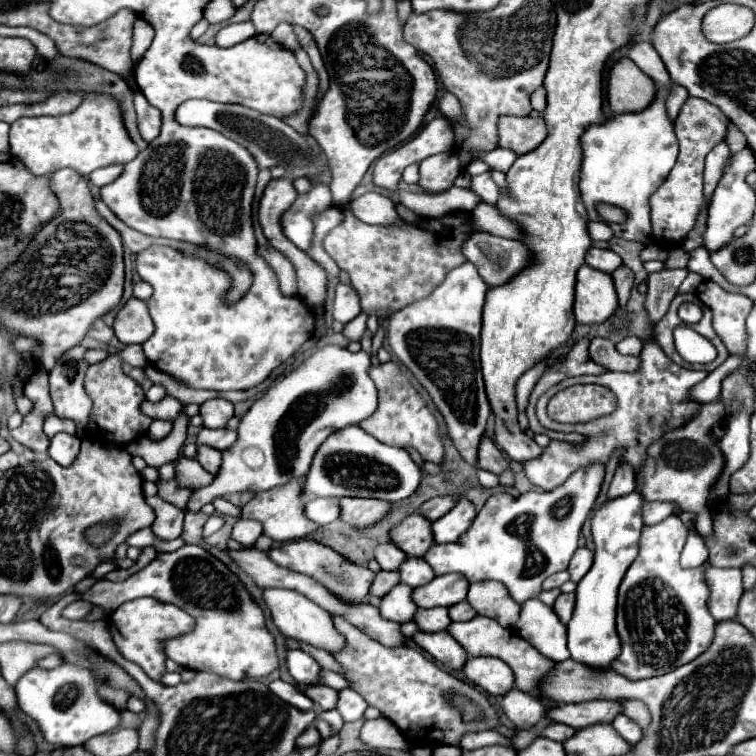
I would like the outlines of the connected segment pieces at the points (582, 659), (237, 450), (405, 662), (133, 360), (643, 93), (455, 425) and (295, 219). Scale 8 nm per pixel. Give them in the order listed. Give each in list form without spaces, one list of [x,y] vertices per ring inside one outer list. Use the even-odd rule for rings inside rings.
[[[633,491],[621,499],[611,499],[601,505],[601,509],[591,517],[593,541],[595,541],[595,561],[591,571],[577,583],[577,605],[575,613],[567,625],[569,653],[579,663],[589,663],[589,667],[611,667],[613,659],[619,655],[621,645],[615,631],[615,605],[619,583],[637,557],[637,543],[643,529],[641,517],[643,497]]]
[[[327,345],[313,353],[301,367],[297,367],[291,375],[271,387],[261,399],[253,403],[253,407],[241,417],[237,427],[237,443],[222,452],[221,471],[213,479],[211,485],[201,487],[191,493],[187,509],[197,513],[201,505],[211,503],[215,497],[229,493],[261,493],[275,487],[281,487],[293,479],[303,479],[309,471],[309,463],[317,451],[317,447],[341,427],[357,425],[361,419],[367,419],[377,409],[377,387],[369,379],[367,369],[371,365],[371,357],[365,351],[351,353],[345,347]]]
[[[331,615],[331,619],[335,629],[345,637],[345,647],[333,653],[333,657],[343,667],[343,677],[349,681],[349,687],[357,691],[369,705],[377,707],[409,739],[411,745],[445,743],[461,747],[459,741],[467,731],[495,729],[501,723],[497,709],[477,687],[445,673],[417,649],[411,647],[389,649],[379,641],[371,639],[369,635],[365,635],[355,625],[351,625],[345,617]],[[447,691],[457,691],[473,699],[485,711],[485,719],[477,723],[463,723],[459,711],[447,705],[443,697]]]
[[[127,345],[119,355],[111,355],[95,365],[91,365],[85,373],[85,391],[93,399],[93,409],[89,417],[89,437],[99,443],[117,443],[127,445],[133,439],[145,435],[151,421],[147,415],[141,413],[141,403],[145,401],[145,391],[139,387],[137,381],[127,377],[121,369],[121,363],[127,361],[135,367],[145,367],[147,359],[141,351],[141,345]]]
[[[629,57],[619,59],[607,83],[607,99],[615,115],[637,113],[653,103],[657,95],[657,85],[647,77]]]
[[[465,263],[453,271],[447,273],[445,281],[427,297],[421,301],[415,301],[413,305],[403,307],[388,320],[387,340],[395,358],[403,365],[409,367],[409,371],[419,379],[419,383],[427,389],[433,403],[439,407],[441,415],[445,417],[449,435],[461,453],[461,457],[477,467],[477,447],[481,443],[481,437],[485,433],[487,417],[491,413],[485,389],[483,389],[483,377],[481,377],[481,365],[479,365],[479,329],[481,329],[481,311],[485,303],[487,285],[479,277],[475,265]]]
[[[315,183],[307,195],[299,195],[297,201],[283,215],[285,235],[303,251],[311,247],[313,241],[313,217],[323,213],[333,205],[331,191],[323,183]]]

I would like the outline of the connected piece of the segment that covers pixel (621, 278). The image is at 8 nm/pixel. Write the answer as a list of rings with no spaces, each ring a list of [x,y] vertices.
[[[623,265],[621,269],[613,271],[611,277],[615,281],[615,289],[617,289],[617,295],[619,295],[619,307],[625,307],[627,301],[629,301],[629,293],[633,289],[633,281],[635,281],[633,271]]]

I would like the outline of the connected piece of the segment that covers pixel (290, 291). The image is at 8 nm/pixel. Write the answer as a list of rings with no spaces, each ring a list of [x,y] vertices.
[[[257,227],[257,243],[259,243],[259,253],[261,253],[261,255],[269,261],[269,265],[277,271],[277,277],[279,277],[279,283],[281,283],[281,291],[285,291],[285,295],[295,295],[295,293],[297,293],[297,277],[295,277],[295,269],[293,269],[291,261],[289,261],[283,253],[275,251],[275,249],[267,243],[267,239],[265,239],[265,235],[259,231],[259,227]]]

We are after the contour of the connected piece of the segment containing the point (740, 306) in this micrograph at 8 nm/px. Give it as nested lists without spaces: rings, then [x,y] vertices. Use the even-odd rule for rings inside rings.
[[[703,281],[695,289],[697,297],[713,311],[713,329],[725,343],[729,355],[745,357],[747,329],[745,319],[753,307],[753,301],[741,293],[729,293],[713,281]]]

